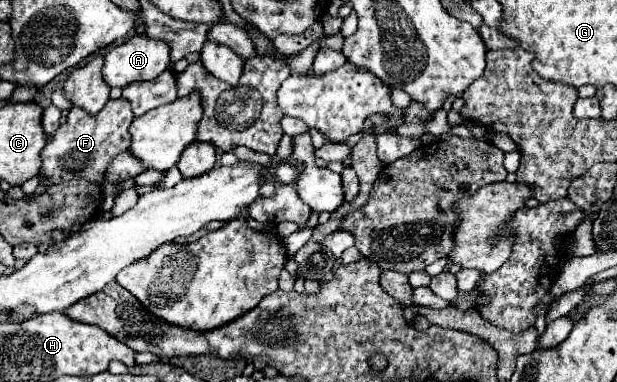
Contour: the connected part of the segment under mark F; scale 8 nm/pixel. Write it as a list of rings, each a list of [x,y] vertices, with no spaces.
[[[109,99],[105,107],[97,115],[87,115],[81,107],[71,107],[67,121],[59,127],[59,131],[53,135],[51,143],[47,143],[41,151],[43,167],[39,177],[49,177],[51,183],[63,183],[75,179],[87,179],[91,183],[103,183],[105,169],[109,163],[129,149],[131,145],[131,133],[129,125],[133,121],[131,103],[127,99]]]

